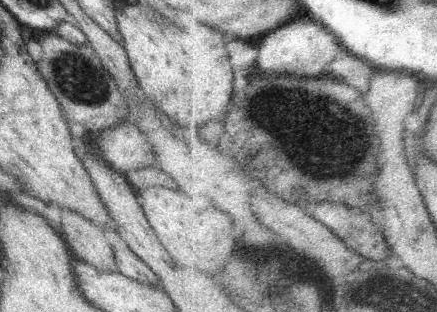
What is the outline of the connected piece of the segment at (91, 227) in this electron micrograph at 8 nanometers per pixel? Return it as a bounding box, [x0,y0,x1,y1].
[57,208,118,272]

